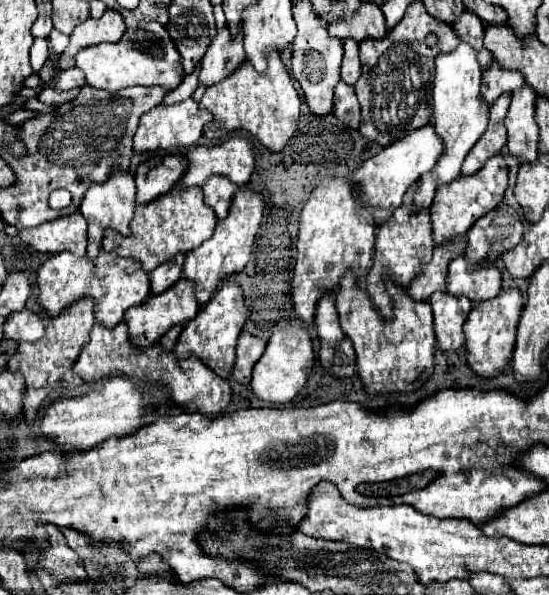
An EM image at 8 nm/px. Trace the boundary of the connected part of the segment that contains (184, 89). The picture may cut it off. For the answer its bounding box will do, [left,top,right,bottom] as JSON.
[161,63,200,105]

